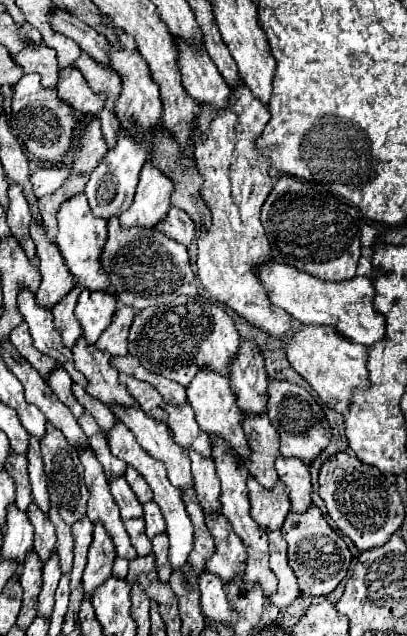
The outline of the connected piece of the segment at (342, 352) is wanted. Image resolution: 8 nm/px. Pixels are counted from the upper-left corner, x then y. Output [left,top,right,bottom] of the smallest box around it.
[285,326,369,416]

